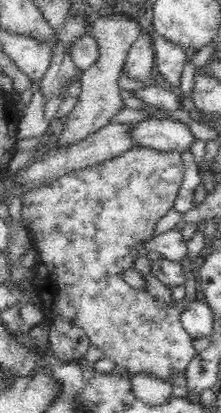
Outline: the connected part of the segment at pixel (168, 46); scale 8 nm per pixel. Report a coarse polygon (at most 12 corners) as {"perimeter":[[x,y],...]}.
{"perimeter":[[166,37],[153,40],[156,72],[180,86],[185,48]]}

